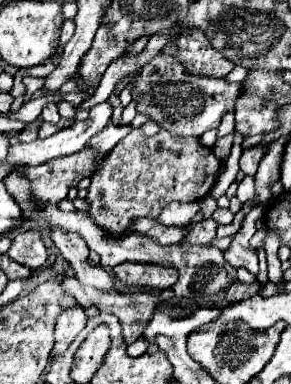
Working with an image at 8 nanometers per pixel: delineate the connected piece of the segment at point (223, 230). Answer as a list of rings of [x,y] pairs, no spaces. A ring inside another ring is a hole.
[[[243,205],[243,209],[235,215],[235,219],[233,219],[231,225],[219,225],[219,227],[217,227],[217,237],[229,237],[229,235],[235,235],[235,233],[239,231],[239,227],[241,227],[243,217],[249,213],[249,209],[253,209],[253,205]]]

